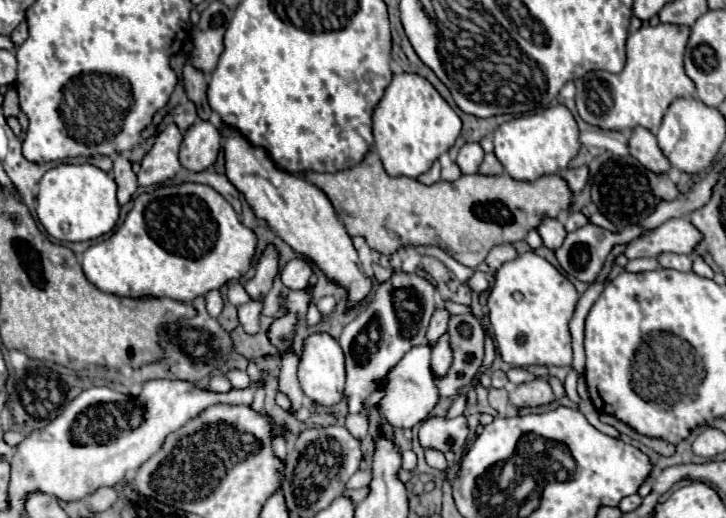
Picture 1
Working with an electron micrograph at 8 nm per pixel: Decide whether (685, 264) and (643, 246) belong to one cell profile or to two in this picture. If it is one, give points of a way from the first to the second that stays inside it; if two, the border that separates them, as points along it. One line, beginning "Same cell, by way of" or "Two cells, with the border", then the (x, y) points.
Two cells, with the border (658, 258), (660, 255), (663, 255), (664, 253), (693, 256)

